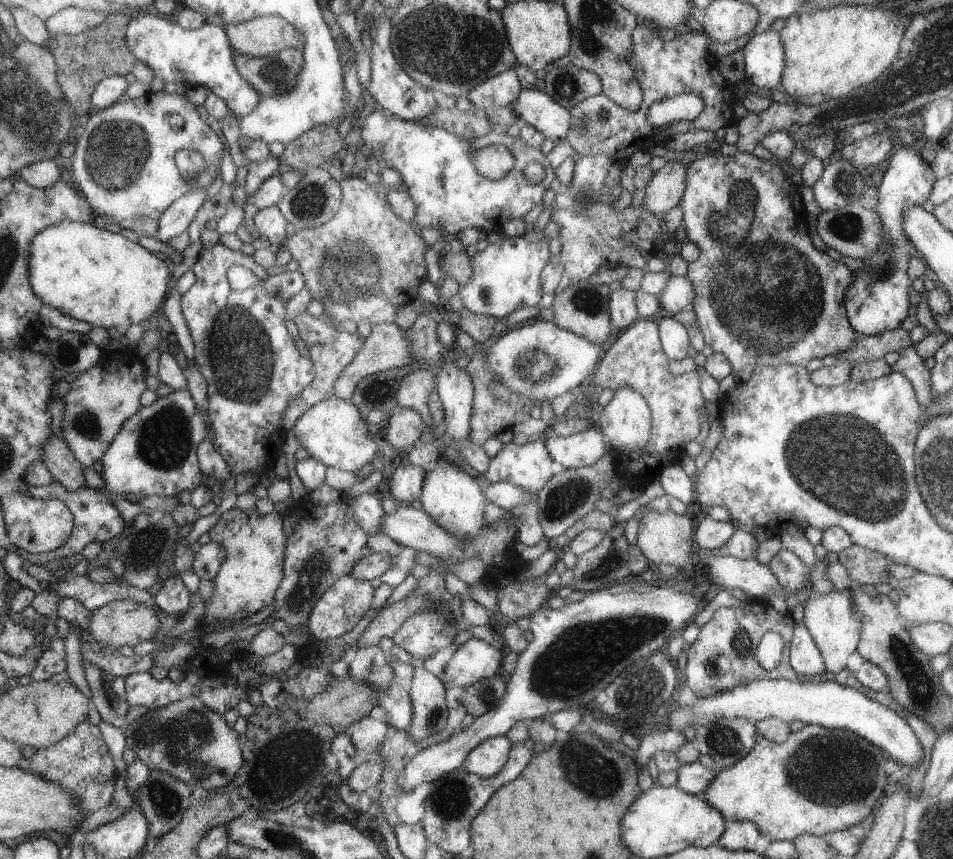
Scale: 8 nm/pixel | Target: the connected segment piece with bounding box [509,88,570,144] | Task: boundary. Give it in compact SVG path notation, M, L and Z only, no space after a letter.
M521 88L517 98L511 102L520 124L528 124L550 138L555 144L565 141L569 132L569 112L545 91L536 88Z

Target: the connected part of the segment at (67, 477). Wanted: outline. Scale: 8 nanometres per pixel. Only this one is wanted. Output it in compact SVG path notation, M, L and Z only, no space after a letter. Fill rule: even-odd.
M52 435L45 448L45 459L42 463L52 477L61 482L69 491L87 487L83 476L83 465L75 458L68 443L59 436Z

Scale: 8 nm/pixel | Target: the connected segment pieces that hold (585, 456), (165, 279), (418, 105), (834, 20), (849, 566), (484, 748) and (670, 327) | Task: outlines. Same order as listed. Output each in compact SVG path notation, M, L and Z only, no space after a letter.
M588 428L567 437L545 434L545 449L551 461L567 468L589 467L606 454L605 440L597 429Z
M64 221L47 228L33 241L30 280L44 305L95 327L129 327L151 318L170 296L172 265L157 252L150 252L94 224Z
M383 14L377 19L372 19L367 26L371 30L373 43L369 50L371 62L371 80L368 86L368 92L375 100L389 112L392 116L397 116L406 121L417 121L431 116L436 108L439 108L439 92L425 88L414 78L411 78L407 71L398 63L395 58L391 44L391 19L387 20Z
M843 4L789 14L778 32L783 46L779 89L792 97L820 93L827 99L836 99L869 84L897 58L899 40L908 21L899 12Z
M852 545L838 553L838 562L846 569L852 585L873 585L889 576L885 567L889 564L886 557L877 552Z
M505 735L486 739L469 754L462 768L477 777L494 776L507 762L510 746Z
M671 317L657 320L658 339L667 360L681 360L687 355L689 337L685 328Z

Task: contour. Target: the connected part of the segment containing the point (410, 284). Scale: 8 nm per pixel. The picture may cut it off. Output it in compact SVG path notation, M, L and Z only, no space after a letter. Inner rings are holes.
M361 175L344 178L341 184L344 193L338 214L321 226L295 230L282 248L297 260L311 297L324 305L328 320L338 324L347 319L355 323L364 319L372 327L379 322L391 324L395 320L395 310L417 298L417 290L427 280L427 242L417 234L414 222L405 222L395 214L387 200L389 188L385 188L383 182L371 185Z

